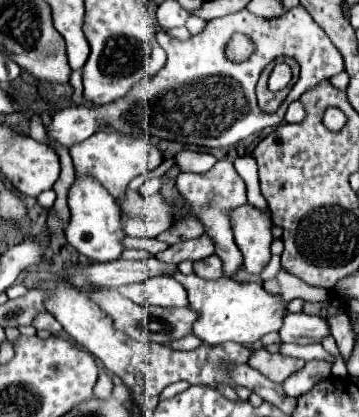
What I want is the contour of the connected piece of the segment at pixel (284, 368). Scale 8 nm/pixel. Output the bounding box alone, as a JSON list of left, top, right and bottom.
[249,348,303,384]

